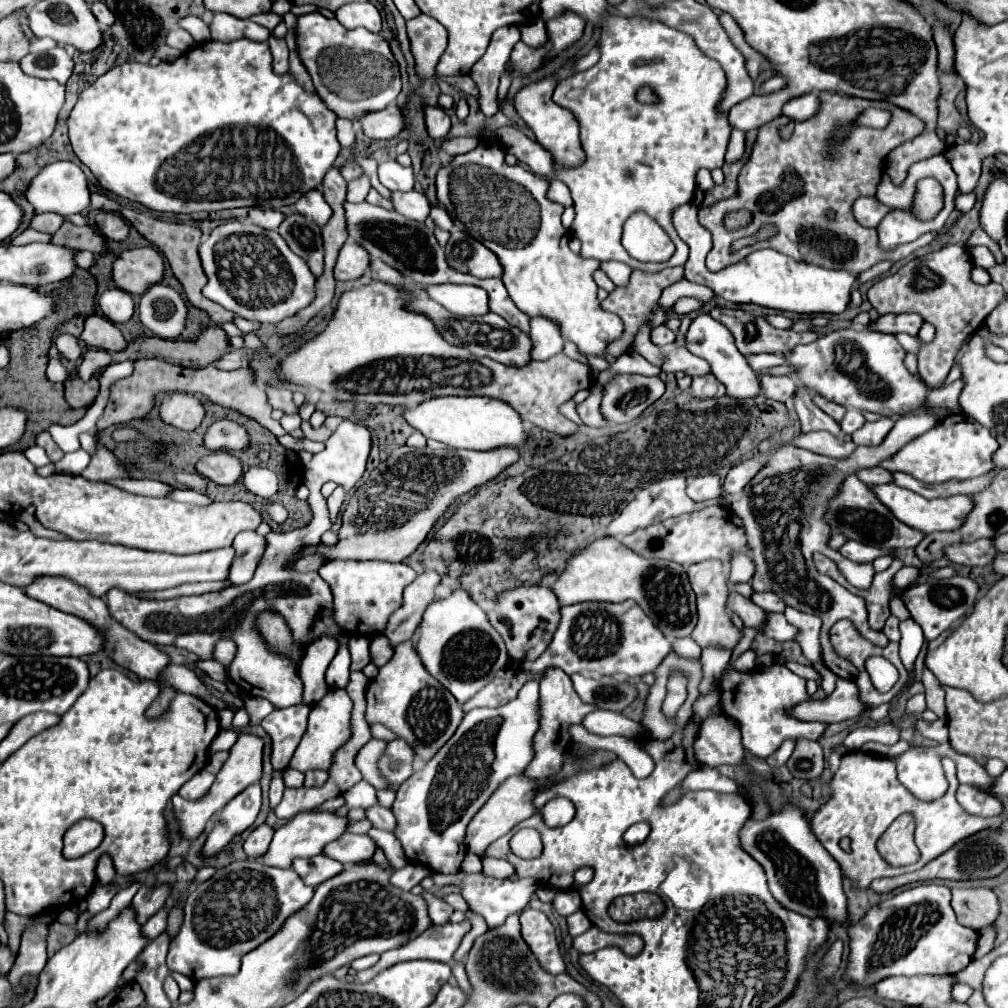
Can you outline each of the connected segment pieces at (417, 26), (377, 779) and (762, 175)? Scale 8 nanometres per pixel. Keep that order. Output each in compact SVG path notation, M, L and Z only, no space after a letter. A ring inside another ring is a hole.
M420 14L406 22L410 50L416 60L416 74L420 80L432 78L436 74L436 64L444 54L448 34L446 28L432 16Z
M370 740L356 756L356 766L358 770L362 772L364 780L370 782L376 790L384 790L384 788L392 788L392 784L388 784L384 780L384 776L380 776L380 770L378 770L378 760L382 756L386 748L386 742L384 740Z
M822 92L820 100L822 100L820 112L806 122L796 122L790 138L780 136L780 126L788 124L790 118L778 116L772 122L764 124L760 128L752 156L738 176L736 194L728 200L716 202L714 206L700 208L698 220L706 230L710 230L714 240L712 250L706 256L706 266L710 272L718 272L726 266L732 266L744 260L754 250L772 248L800 262L860 274L882 260L898 262L936 238L936 234L924 234L910 244L894 248L894 252L884 252L878 244L876 230L860 226L852 216L852 204L856 198L874 196L876 186L882 178L888 152L898 144L920 136L920 132L924 132L924 122L888 102L870 102L832 92ZM870 106L884 108L892 114L892 120L888 122L886 128L878 130L856 126L856 116ZM842 128L852 130L848 130L840 140L834 142L836 132L840 132ZM732 210L748 210L752 214L752 222L746 228L728 232L722 220L724 214ZM828 210L836 212L834 220L826 216ZM764 224L776 224L780 228L778 236L754 244L750 248L744 248L736 254L730 254L730 244L734 240L754 234Z

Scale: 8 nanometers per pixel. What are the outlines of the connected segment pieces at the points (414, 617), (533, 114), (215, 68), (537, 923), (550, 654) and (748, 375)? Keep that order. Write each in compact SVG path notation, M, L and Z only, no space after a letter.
M426 570L404 590L404 604L388 618L384 630L392 646L412 638L414 630L420 626L424 610L436 598L438 584L440 584L440 574Z
M550 76L546 80L524 86L516 94L514 102L516 102L516 110L522 116L522 120L534 130L536 140L552 154L554 164L560 168L574 168L574 166L580 166L584 162L584 150L582 150L582 144L578 140L578 122L572 116L572 112L566 112L564 108L560 108L552 100L554 88L556 88L556 80Z
M240 38L234 42L216 42L208 40L204 44L196 44L196 48L180 54L174 62L160 62L158 66L140 64L140 62L126 62L114 66L104 76L100 76L94 84L80 92L76 106L68 118L70 128L70 142L76 156L86 164L96 180L110 192L128 198L132 202L140 202L150 210L158 212L172 212L172 214L192 214L192 212L210 212L210 210L226 210L226 208L240 208L240 206L258 206L258 208L282 208L294 204L302 194L312 188L320 188L324 174L332 168L338 152L340 142L336 138L336 114L320 100L318 94L306 92L296 78L288 74L274 74L272 72L272 54L266 42L254 42L248 38Z
M526 908L520 912L520 924L522 924L522 936L532 948L532 952L538 956L542 968L548 968L552 974L564 974L566 964L560 954L556 932L548 916L540 910Z
M626 600L622 604L584 602L562 608L562 620L550 648L538 660L524 662L522 668L532 672L560 668L566 674L598 672L604 676L644 676L654 672L670 650L670 642L652 624L652 620L648 620L644 610L634 600Z
M698 314L692 320L692 324L688 328L688 334L686 334L686 348L692 354L704 358L710 364L712 374L726 386L728 396L732 396L736 400L748 400L748 398L754 398L754 396L762 394L758 376L746 364L746 358L738 352L738 348L734 344L734 336L728 332L728 328L724 328L724 324L716 322L710 314Z

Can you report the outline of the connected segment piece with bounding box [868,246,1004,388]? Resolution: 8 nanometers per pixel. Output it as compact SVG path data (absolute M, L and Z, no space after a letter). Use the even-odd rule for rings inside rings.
M944 246L938 252L926 254L922 260L908 262L896 274L878 280L868 290L868 300L878 310L878 314L916 312L926 322L934 324L936 328L934 340L929 344L922 343L917 355L918 372L922 380L932 388L942 386L944 378L948 376L954 364L954 356L960 344L970 334L974 334L988 316L988 312L992 312L992 308L996 308L1000 300L1004 300L1002 286L992 282L986 286L974 284L970 280L970 270L972 270L972 260L964 246ZM926 268L936 276L926 276Z

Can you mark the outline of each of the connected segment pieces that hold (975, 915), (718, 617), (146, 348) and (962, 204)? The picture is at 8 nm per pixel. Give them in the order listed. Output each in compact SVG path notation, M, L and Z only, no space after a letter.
M954 888L952 908L960 924L992 924L998 918L996 894L988 888Z
M706 560L700 564L688 566L688 578L698 598L698 624L690 634L690 638L698 642L698 646L718 646L718 648L734 650L742 638L742 632L732 624L726 608L728 596L730 596L728 570L724 568L724 564L720 564L720 560Z
M216 324L208 326L196 342L186 342L186 340L164 340L164 338L142 338L142 340L136 340L132 342L128 348L120 352L111 352L111 363L115 364L127 360L137 360L140 358L160 358L164 362L170 362L170 364L178 364L178 366L186 366L186 368L204 368L208 364L214 364L218 362L224 354L226 354L226 348L230 346L230 340L226 336L226 332L222 328L218 328Z
M974 192L956 196L956 210L960 210L960 212L970 212L974 204L976 204L976 194Z

